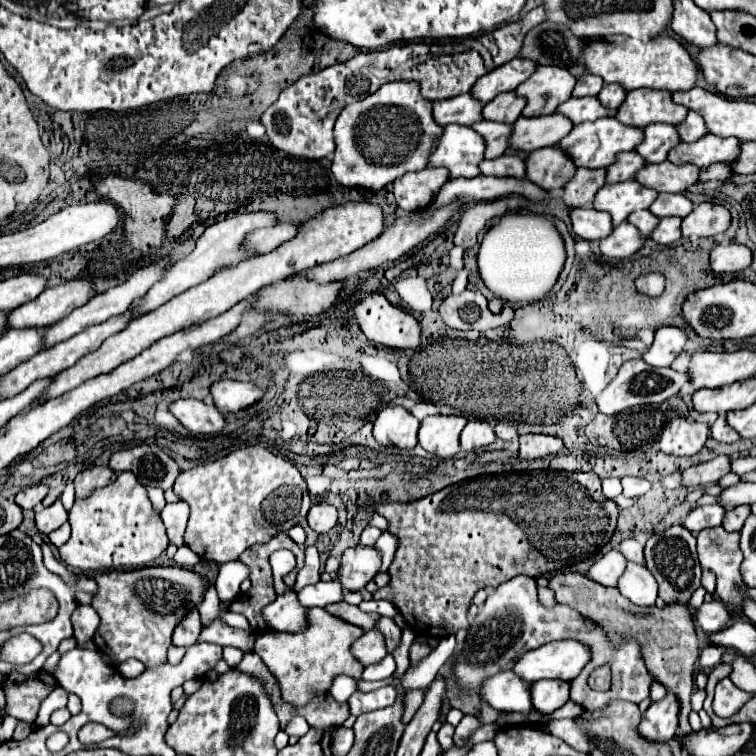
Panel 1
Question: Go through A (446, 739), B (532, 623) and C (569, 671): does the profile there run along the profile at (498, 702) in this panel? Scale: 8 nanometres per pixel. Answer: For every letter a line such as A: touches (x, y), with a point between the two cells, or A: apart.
A: apart
B: touches (493, 676)
C: touches (521, 676)

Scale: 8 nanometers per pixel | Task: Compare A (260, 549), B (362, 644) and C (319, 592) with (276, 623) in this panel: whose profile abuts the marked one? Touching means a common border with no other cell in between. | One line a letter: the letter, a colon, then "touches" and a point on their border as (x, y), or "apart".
A: touches (261, 614)
B: apart
C: touches (297, 600)

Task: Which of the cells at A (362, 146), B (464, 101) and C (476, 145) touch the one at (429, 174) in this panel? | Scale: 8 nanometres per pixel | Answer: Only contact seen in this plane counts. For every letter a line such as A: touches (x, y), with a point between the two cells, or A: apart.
A: touches (407, 172)
B: apart
C: touches (441, 167)

